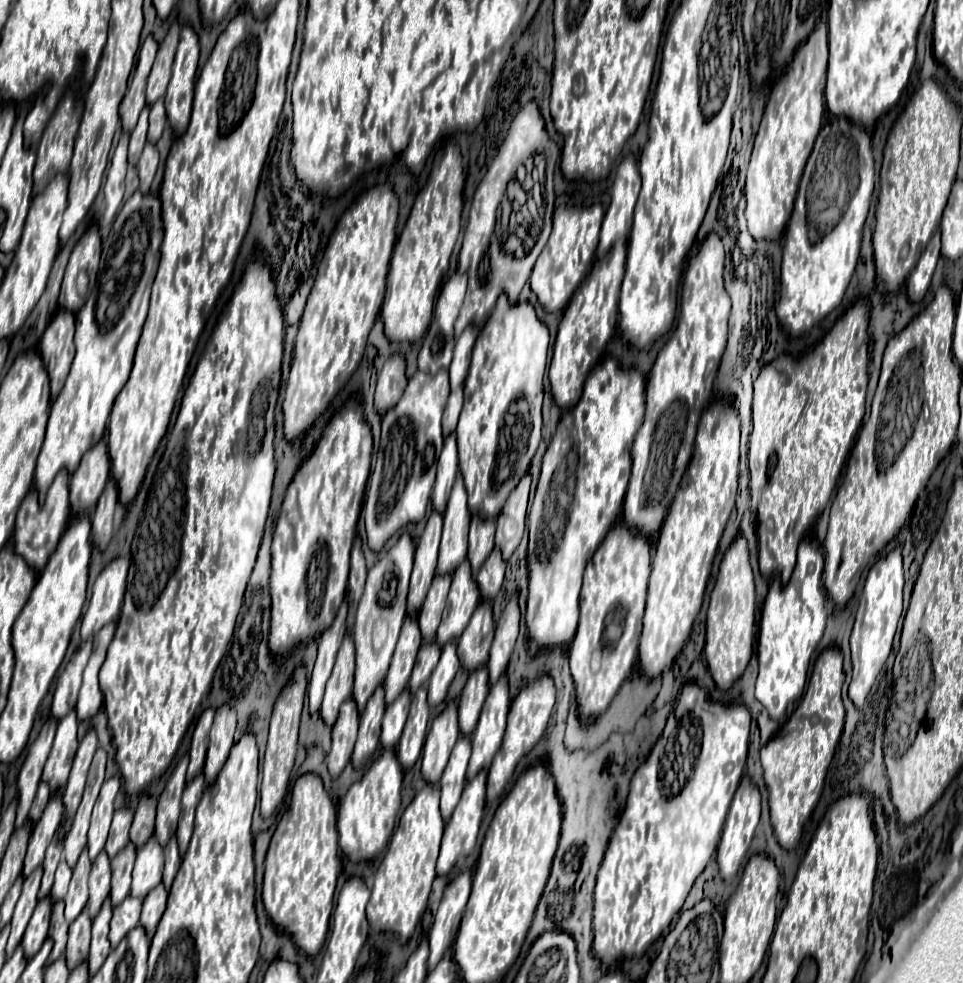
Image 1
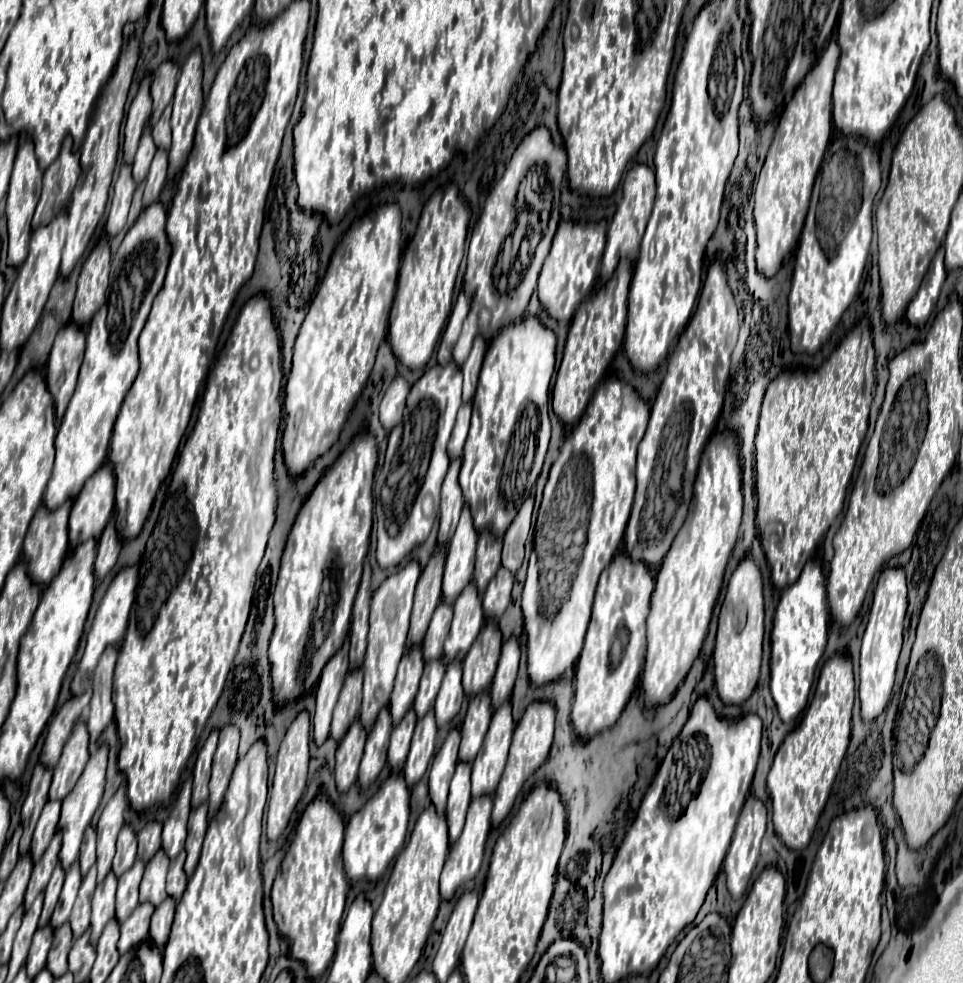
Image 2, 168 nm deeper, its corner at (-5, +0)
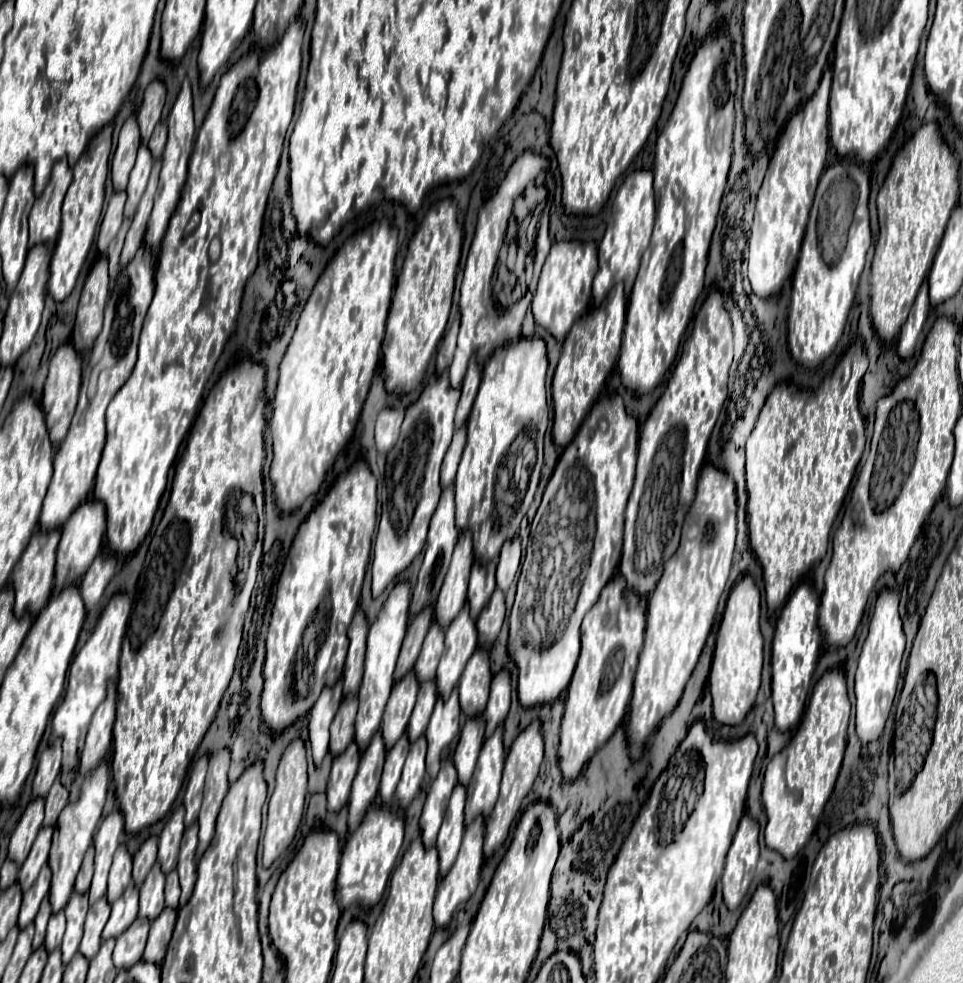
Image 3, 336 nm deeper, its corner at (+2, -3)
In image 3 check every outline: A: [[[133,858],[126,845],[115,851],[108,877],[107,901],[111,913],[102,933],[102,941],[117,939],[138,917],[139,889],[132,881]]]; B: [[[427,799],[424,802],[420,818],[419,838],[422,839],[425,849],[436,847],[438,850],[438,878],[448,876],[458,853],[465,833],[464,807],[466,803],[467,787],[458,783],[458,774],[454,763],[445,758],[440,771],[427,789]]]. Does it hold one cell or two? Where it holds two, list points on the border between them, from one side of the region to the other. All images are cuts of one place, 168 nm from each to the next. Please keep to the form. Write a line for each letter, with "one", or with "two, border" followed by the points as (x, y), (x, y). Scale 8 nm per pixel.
A: two, border (132, 882), (122, 894), (110, 905)
B: two, border (458, 783), (452, 789), (443, 814), (435, 840), (436, 846)

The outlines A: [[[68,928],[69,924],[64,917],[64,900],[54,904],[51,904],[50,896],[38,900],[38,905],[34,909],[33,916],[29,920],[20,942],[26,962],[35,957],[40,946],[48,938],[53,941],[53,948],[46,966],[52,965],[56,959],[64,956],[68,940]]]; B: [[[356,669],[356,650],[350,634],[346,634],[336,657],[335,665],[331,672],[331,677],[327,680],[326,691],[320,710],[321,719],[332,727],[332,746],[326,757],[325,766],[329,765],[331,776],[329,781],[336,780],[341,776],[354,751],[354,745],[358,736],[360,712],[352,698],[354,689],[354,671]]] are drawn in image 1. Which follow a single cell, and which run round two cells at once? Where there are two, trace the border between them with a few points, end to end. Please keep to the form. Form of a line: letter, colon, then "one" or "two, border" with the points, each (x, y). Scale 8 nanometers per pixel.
A: two, border (52, 904), (47, 929), (48, 937)
B: two, border (351, 698), (348, 697), (339, 706), (338, 716), (331, 726)

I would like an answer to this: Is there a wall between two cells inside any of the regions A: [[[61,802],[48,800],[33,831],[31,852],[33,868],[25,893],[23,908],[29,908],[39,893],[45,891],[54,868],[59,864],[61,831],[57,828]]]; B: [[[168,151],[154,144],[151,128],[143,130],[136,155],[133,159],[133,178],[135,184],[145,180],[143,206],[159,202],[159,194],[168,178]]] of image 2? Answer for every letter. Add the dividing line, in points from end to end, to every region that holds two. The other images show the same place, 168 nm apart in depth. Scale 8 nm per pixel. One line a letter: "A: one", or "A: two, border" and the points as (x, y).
A: two, border (57, 828), (40, 857), (33, 862)
B: two, border (157, 148), (150, 161), (145, 179)

